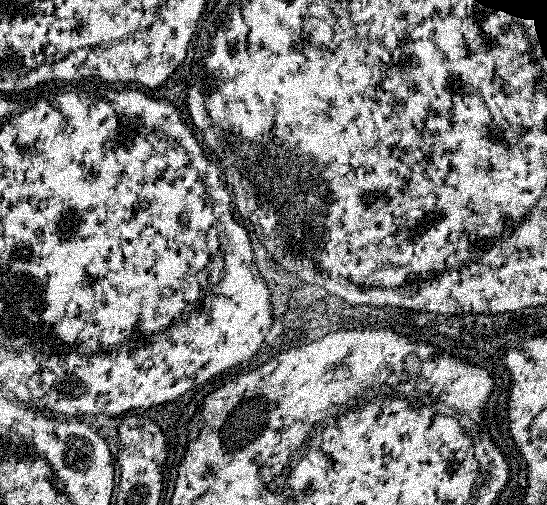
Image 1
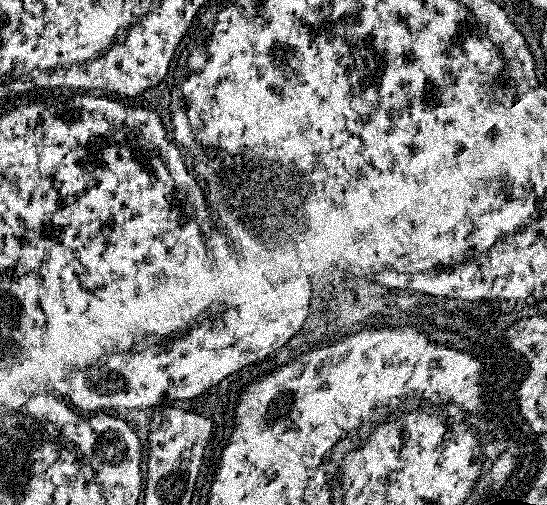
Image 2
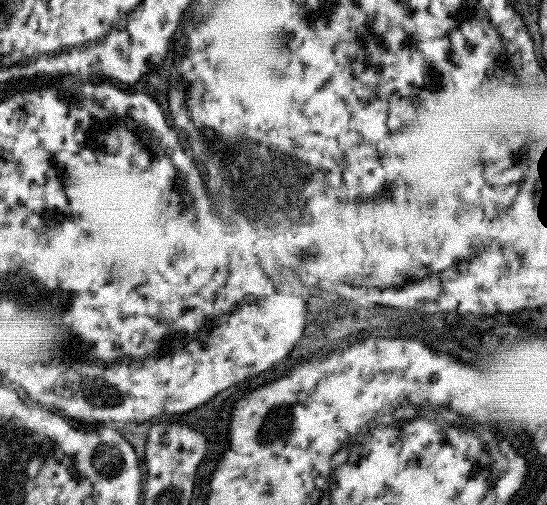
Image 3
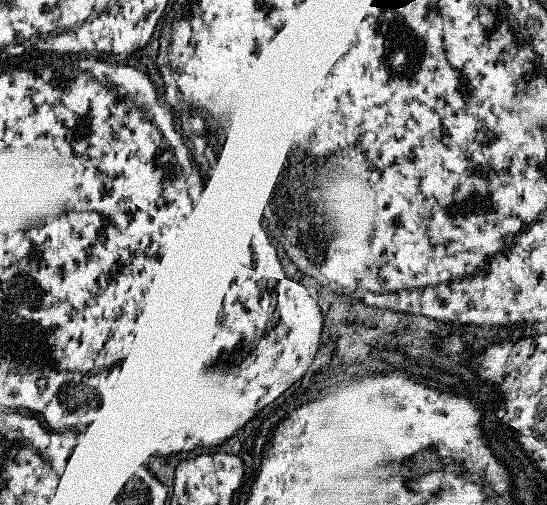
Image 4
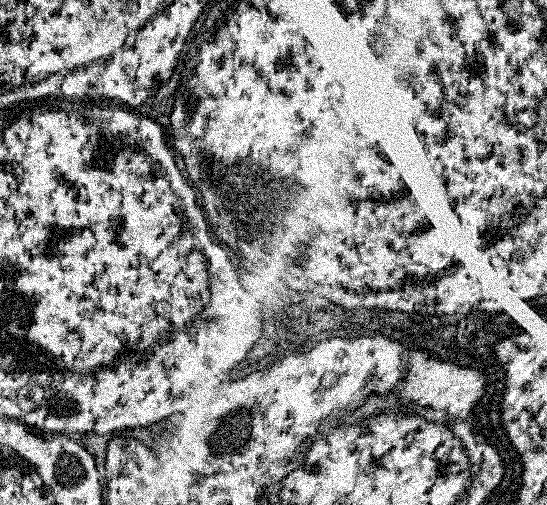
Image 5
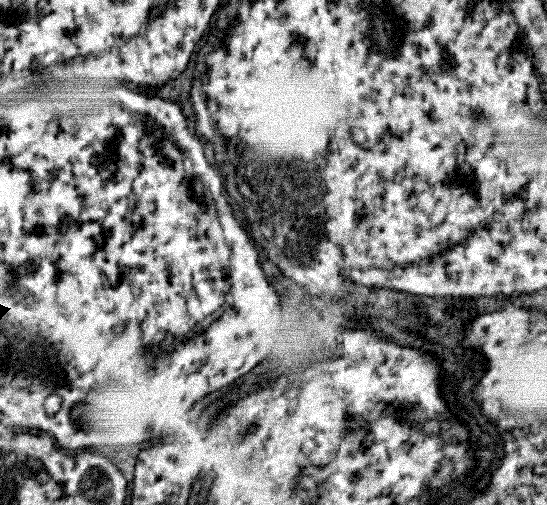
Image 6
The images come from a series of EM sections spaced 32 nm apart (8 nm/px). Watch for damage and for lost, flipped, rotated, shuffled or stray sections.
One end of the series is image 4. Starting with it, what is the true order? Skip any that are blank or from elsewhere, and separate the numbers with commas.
4, 6, 2, 3, 5, 1

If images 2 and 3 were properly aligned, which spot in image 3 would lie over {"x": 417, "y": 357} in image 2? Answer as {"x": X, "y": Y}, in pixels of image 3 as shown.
{"x": 416, "y": 373}

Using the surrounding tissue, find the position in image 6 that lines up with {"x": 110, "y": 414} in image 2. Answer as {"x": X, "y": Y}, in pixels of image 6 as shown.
{"x": 93, "y": 449}

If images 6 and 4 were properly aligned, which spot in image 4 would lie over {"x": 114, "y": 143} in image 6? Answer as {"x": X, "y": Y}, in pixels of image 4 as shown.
{"x": 86, "y": 115}

